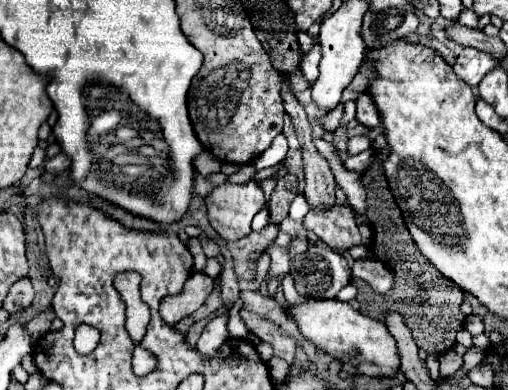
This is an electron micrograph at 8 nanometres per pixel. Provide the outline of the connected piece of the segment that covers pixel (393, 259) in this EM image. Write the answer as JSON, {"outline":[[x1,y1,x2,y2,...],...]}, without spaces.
{"outline":[[377,152,373,158,373,164,363,174,363,184,367,190,367,218,373,226,373,244,371,252,393,270,395,284,387,294,377,294,373,288,369,288,363,280,353,280,359,286,357,302,359,312,367,314,369,318,385,322,387,314,397,312,403,316,403,322,411,330,413,338,417,340,417,346,425,350,427,354,445,354,445,350,453,348,455,334,461,330,465,316,461,314,459,306,463,302,463,290,447,280,425,256,421,256,419,248,413,244,407,226,403,222,401,210,395,204,395,198,387,186,387,178,383,172,383,160,387,158,387,152]]}

